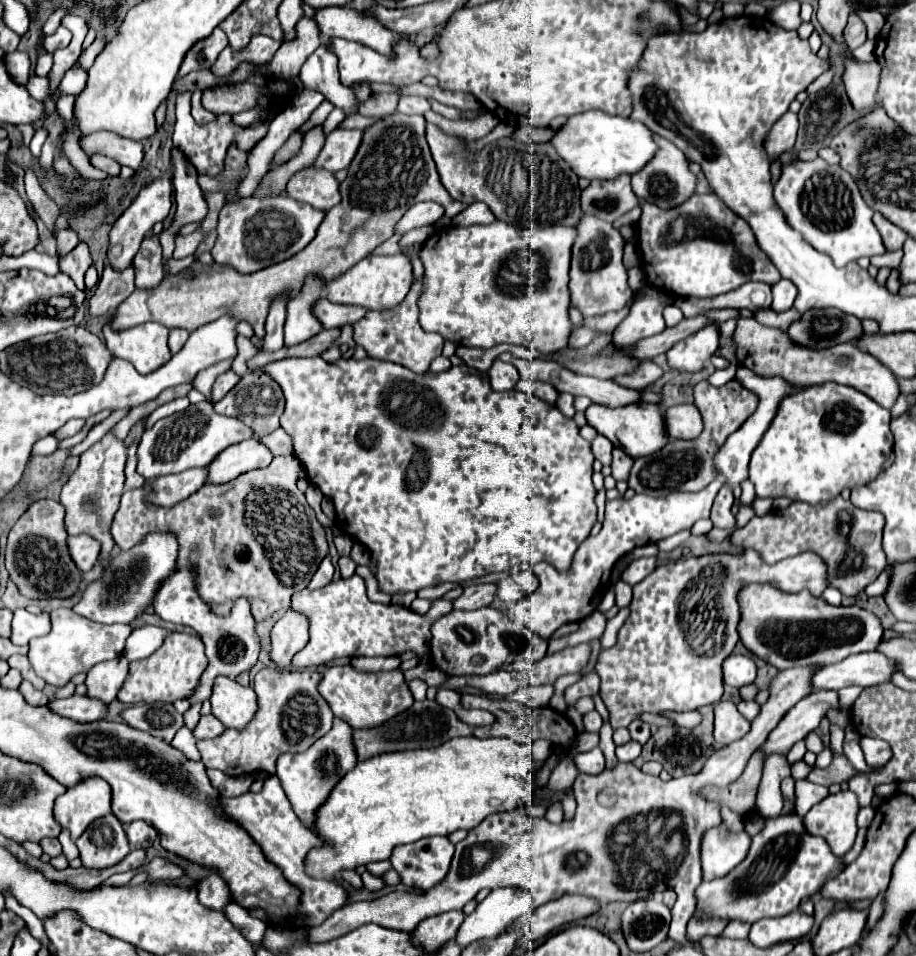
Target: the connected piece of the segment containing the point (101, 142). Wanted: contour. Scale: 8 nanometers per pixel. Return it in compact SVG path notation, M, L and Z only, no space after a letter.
M94 132L86 134L86 138L80 138L80 148L86 154L104 154L108 158L114 158L118 164L138 168L142 162L142 144L118 138L118 134L110 132Z

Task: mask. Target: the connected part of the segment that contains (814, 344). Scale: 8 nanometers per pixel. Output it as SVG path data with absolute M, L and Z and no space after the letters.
M808 310L792 322L788 336L794 344L812 350L830 348L844 342L858 342L864 336L862 322L840 310Z

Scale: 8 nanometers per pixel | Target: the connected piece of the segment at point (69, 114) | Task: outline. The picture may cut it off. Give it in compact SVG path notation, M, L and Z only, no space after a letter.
M62 94L57 102L57 110L60 116L69 122L74 115L74 104L76 97L73 95Z

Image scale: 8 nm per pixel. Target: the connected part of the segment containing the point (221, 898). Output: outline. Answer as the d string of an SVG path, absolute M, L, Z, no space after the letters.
M210 874L204 878L198 886L198 900L202 906L212 910L224 910L224 906L230 902L230 890L226 882L218 874Z

